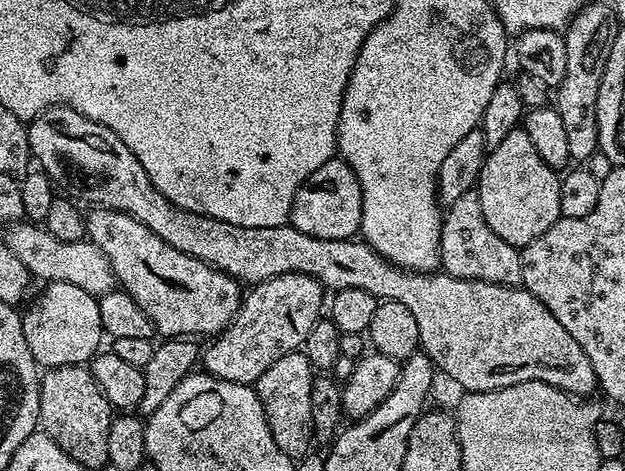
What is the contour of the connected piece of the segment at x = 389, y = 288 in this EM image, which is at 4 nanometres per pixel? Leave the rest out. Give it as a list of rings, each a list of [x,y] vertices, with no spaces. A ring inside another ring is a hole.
[[[66,105],[48,106],[37,117],[27,122],[26,128],[28,152],[34,158],[35,164],[37,161],[40,164],[37,166],[47,173],[59,188],[61,185],[64,188],[61,190],[67,196],[81,202],[89,201],[89,206],[92,207],[117,209],[119,213],[130,215],[146,227],[150,227],[150,231],[154,231],[154,235],[170,243],[170,247],[221,269],[241,283],[255,286],[260,281],[274,279],[275,276],[286,275],[287,272],[301,272],[320,281],[328,291],[362,287],[380,301],[402,303],[414,314],[414,319],[418,323],[420,349],[432,360],[433,366],[443,376],[445,373],[454,384],[461,385],[461,390],[485,393],[502,387],[514,387],[514,383],[541,381],[558,387],[562,392],[570,393],[577,399],[587,398],[592,395],[588,393],[597,392],[594,367],[590,367],[586,351],[578,347],[570,331],[566,331],[566,327],[562,327],[562,323],[558,323],[558,319],[554,319],[554,315],[550,315],[544,304],[526,288],[458,279],[443,271],[410,273],[378,255],[378,251],[370,248],[363,239],[347,241],[314,239],[314,235],[302,235],[302,231],[298,231],[290,223],[278,227],[238,227],[222,219],[191,213],[170,203],[170,199],[166,199],[166,195],[162,195],[162,191],[158,191],[158,187],[150,183],[146,167],[138,163],[134,151],[130,151],[130,147],[126,147],[126,143],[122,143],[122,139],[118,139],[118,135],[114,135],[110,127],[102,127],[102,123],[94,123],[89,117],[83,117],[78,111],[69,109]]]

